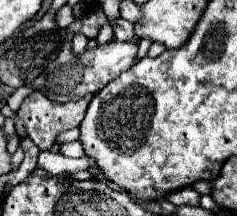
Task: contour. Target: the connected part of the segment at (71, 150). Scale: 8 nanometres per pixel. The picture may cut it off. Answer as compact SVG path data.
M72 141L72 143L64 143L60 147L60 153L64 153L66 157L82 157L84 155L84 147L80 141Z

